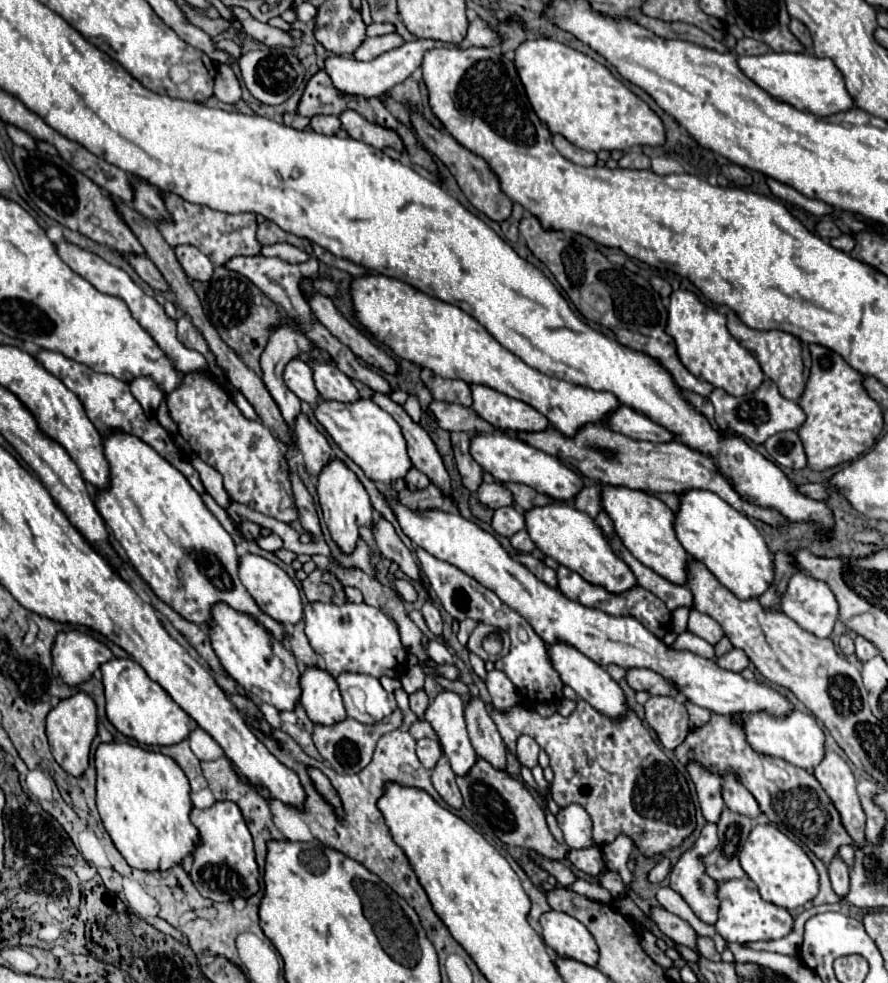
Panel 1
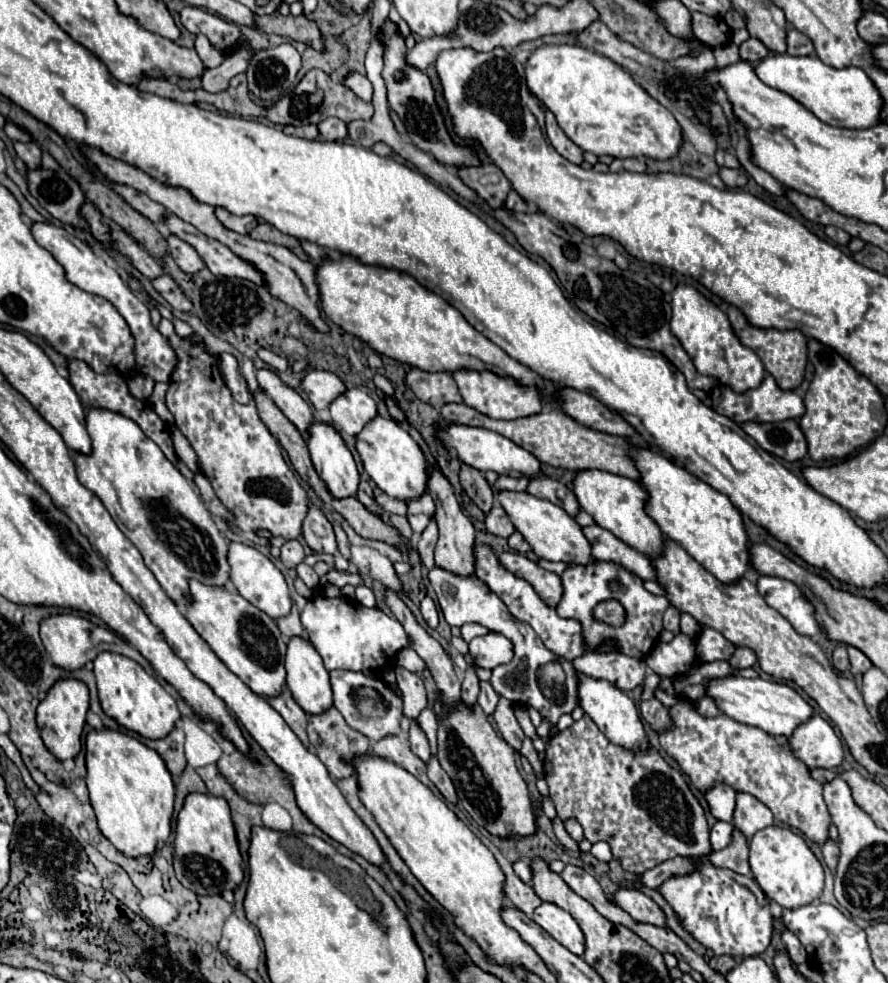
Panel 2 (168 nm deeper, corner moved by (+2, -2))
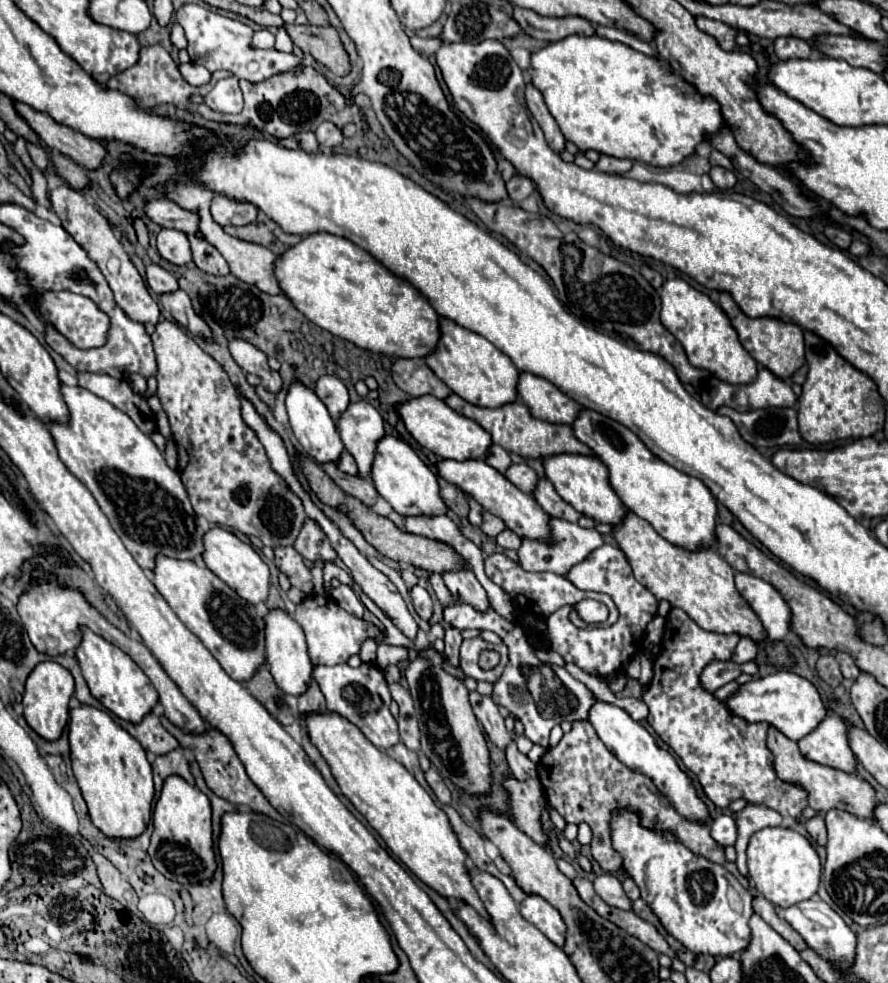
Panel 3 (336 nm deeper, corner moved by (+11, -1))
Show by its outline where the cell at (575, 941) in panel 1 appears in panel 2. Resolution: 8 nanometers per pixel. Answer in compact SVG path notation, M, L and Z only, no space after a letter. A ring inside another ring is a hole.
M543 902L541 906L535 908L533 920L543 930L547 930L559 944L563 944L567 950L571 950L577 956L583 956L585 938L583 938L579 924L575 922L575 918L569 912L565 912L563 908L559 908L551 902Z

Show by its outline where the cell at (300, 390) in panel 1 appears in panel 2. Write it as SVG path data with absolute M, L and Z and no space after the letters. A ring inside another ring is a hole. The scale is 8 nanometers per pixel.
M309 370L301 380L301 386L315 410L329 408L329 404L347 390L339 376L325 370Z

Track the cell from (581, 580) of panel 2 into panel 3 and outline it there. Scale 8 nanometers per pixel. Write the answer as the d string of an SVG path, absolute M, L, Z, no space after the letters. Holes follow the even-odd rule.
M604 543L602 547L592 551L582 563L574 565L566 573L566 579L582 591L598 591L598 593L610 595L620 611L620 617L614 625L606 629L578 629L568 619L570 607L564 605L558 611L554 611L550 617L546 617L546 625L550 633L550 647L558 651L566 663L574 663L582 671L586 673L590 671L592 675L608 675L622 669L628 663L628 659L640 651L646 625L654 619L658 611L658 599L634 579L626 555L614 543Z

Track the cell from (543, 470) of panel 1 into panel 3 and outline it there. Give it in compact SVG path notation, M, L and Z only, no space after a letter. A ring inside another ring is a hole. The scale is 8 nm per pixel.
M432 395L410 399L406 405L398 407L398 413L404 419L404 425L410 431L410 435L422 447L436 453L440 459L454 459L454 461L480 459L480 461L484 461L488 455L488 449L492 445L490 433L486 429L482 429L476 421L452 411L442 399L436 399Z

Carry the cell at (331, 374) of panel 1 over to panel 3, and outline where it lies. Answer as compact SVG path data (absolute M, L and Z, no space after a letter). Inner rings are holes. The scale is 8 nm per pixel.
M366 401L350 403L348 409L336 419L336 429L346 451L356 459L358 473L370 473L372 457L378 439L384 435L380 413Z

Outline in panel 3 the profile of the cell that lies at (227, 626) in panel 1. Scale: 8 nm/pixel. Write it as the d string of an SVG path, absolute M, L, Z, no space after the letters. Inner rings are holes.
M158 555L154 585L178 615L178 619L204 643L204 647L216 657L216 661L234 681L250 681L254 671L266 663L264 619L258 615L254 605L232 591L210 569L200 567L194 561L180 561Z

